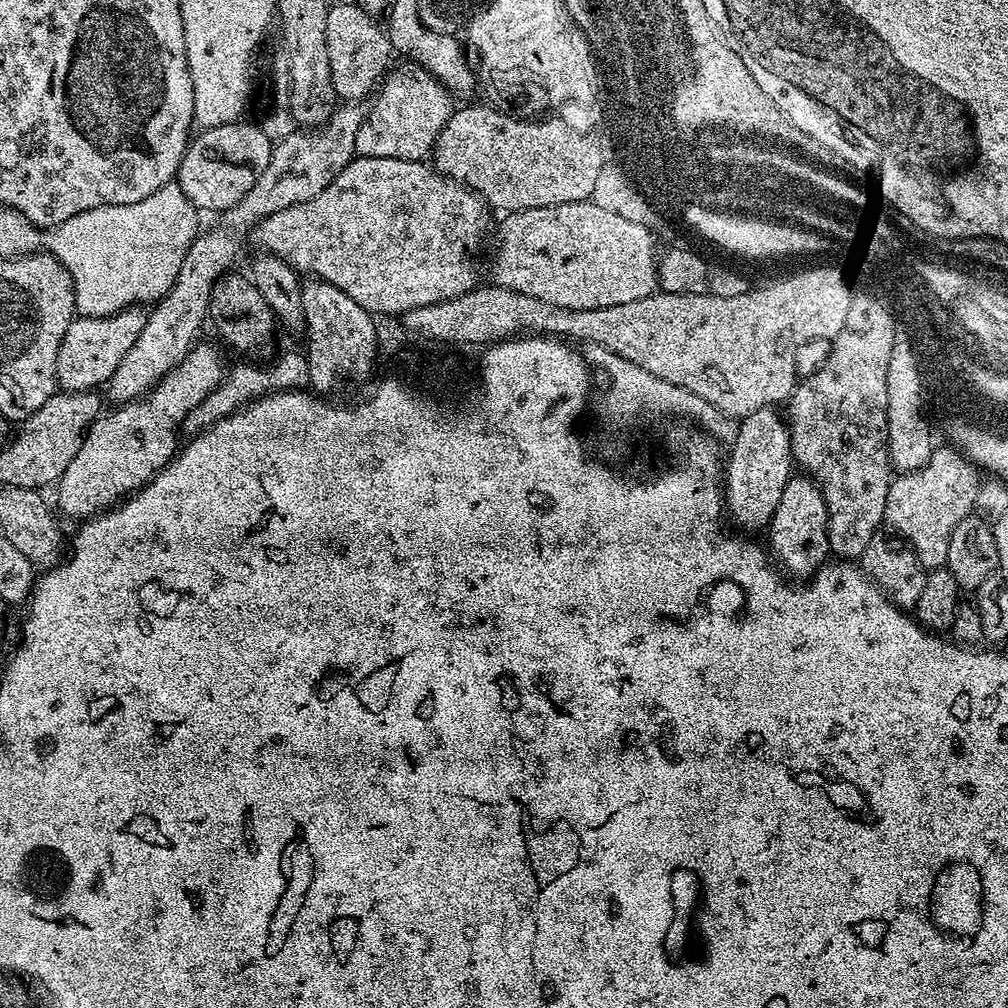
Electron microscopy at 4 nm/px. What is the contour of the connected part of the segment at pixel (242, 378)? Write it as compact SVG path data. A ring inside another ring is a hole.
M288 350L281 354L278 362L274 363L271 368L254 366L246 364L242 370L229 373L228 379L225 379L208 398L194 408L188 417L188 420L182 423L181 431L187 435L199 435L210 425L221 420L222 417L236 412L246 403L251 403L255 399L267 395L272 391L291 391L302 390L311 385L309 378L309 362L303 351Z

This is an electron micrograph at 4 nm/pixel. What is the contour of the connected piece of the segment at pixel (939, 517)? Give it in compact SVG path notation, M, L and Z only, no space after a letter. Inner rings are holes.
M937 447L920 468L897 475L886 494L883 523L892 527L891 531L911 548L925 570L947 565L950 534L975 509L978 486L982 482L976 465L964 459L955 448L943 447Z

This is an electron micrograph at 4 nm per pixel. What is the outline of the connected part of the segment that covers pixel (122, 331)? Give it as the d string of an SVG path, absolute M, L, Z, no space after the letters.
M133 306L115 312L112 316L77 315L70 322L58 348L56 359L56 382L66 392L90 392L99 389L99 384L107 385L118 362L130 354L130 346L138 342L142 328L148 321L148 312L143 307Z

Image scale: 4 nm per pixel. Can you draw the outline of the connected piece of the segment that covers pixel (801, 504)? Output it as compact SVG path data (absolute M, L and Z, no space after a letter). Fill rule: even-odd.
M796 474L788 479L786 488L782 490L782 498L778 498L778 506L774 510L772 520L768 523L766 535L768 535L769 545L767 544L767 547L770 549L771 559L785 573L788 571L789 577L813 576L816 569L825 563L830 552L828 547L828 507L826 507L824 496L819 492L817 485L807 476Z

